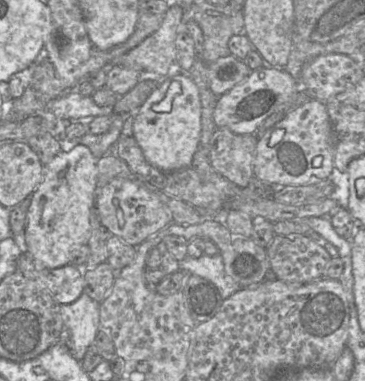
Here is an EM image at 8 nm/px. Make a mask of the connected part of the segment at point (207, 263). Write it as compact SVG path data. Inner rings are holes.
M202 255L199 258L187 256L180 261L180 269L209 280L218 289L223 300L241 289L240 285L225 270L222 255Z

